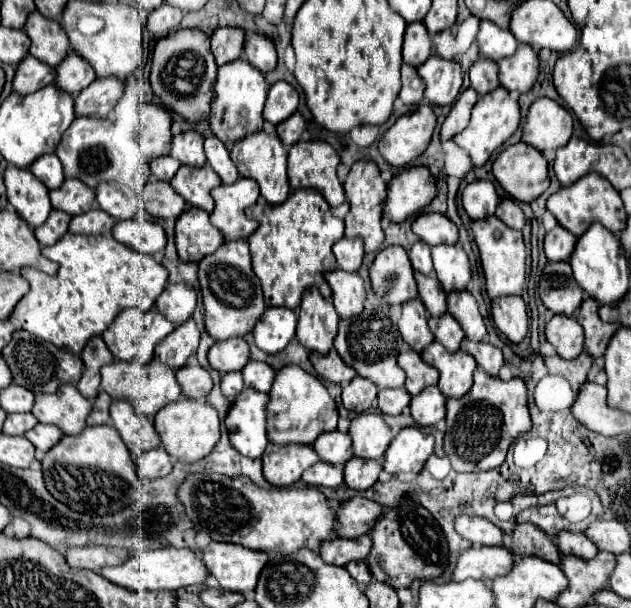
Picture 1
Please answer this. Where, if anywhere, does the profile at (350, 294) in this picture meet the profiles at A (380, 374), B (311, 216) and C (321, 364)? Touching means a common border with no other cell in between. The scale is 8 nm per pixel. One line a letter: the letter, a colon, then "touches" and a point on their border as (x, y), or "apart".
A: touches (352, 316)
B: touches (327, 281)
C: apart

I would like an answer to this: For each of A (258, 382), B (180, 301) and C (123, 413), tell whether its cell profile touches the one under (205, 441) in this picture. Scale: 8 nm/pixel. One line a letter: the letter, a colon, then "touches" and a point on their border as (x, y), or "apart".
A: apart
B: apart
C: touches (156, 431)

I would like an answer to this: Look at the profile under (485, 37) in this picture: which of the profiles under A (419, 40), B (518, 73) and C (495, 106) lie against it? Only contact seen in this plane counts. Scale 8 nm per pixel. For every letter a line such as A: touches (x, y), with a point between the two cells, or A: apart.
A: apart
B: touches (508, 55)
C: apart

